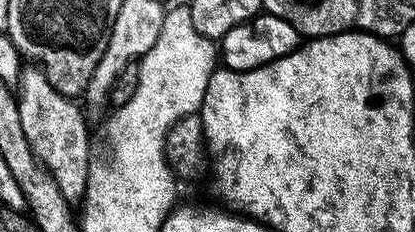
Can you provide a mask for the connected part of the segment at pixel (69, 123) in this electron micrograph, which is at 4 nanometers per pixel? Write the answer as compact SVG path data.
M30 65L23 70L16 87L16 98L20 109L20 125L24 125L24 137L36 153L36 157L50 170L60 193L71 201L81 200L86 194L88 169L92 158L90 151L90 131L86 119L75 100L62 95L52 85L41 66Z

